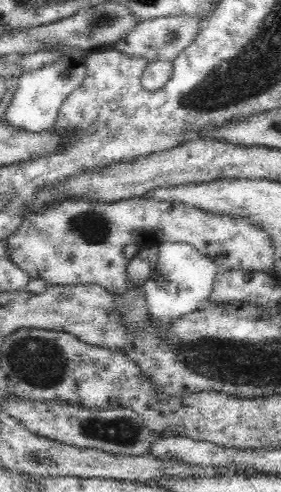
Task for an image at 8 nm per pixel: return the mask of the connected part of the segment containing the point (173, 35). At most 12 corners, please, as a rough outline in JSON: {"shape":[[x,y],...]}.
{"shape":[[200,20],[140,21],[111,47],[148,65],[174,62],[194,42]]}

